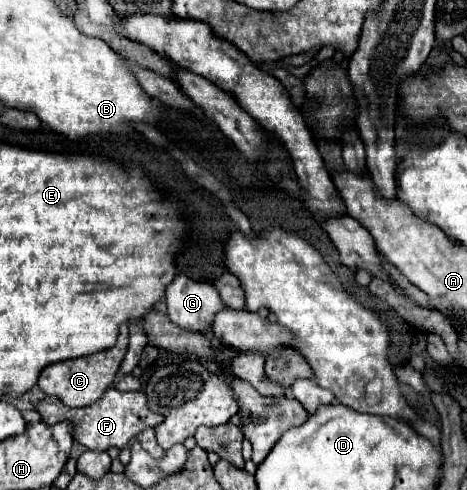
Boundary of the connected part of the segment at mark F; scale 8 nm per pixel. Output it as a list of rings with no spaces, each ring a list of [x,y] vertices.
[[[109,387],[99,401],[89,407],[67,407],[63,401],[53,397],[43,397],[37,405],[41,419],[47,425],[55,425],[61,421],[69,421],[75,427],[75,439],[93,451],[107,451],[109,447],[125,447],[131,439],[135,439],[145,427],[157,427],[163,421],[163,415],[157,415],[149,409],[147,397],[143,391],[117,391]]]

